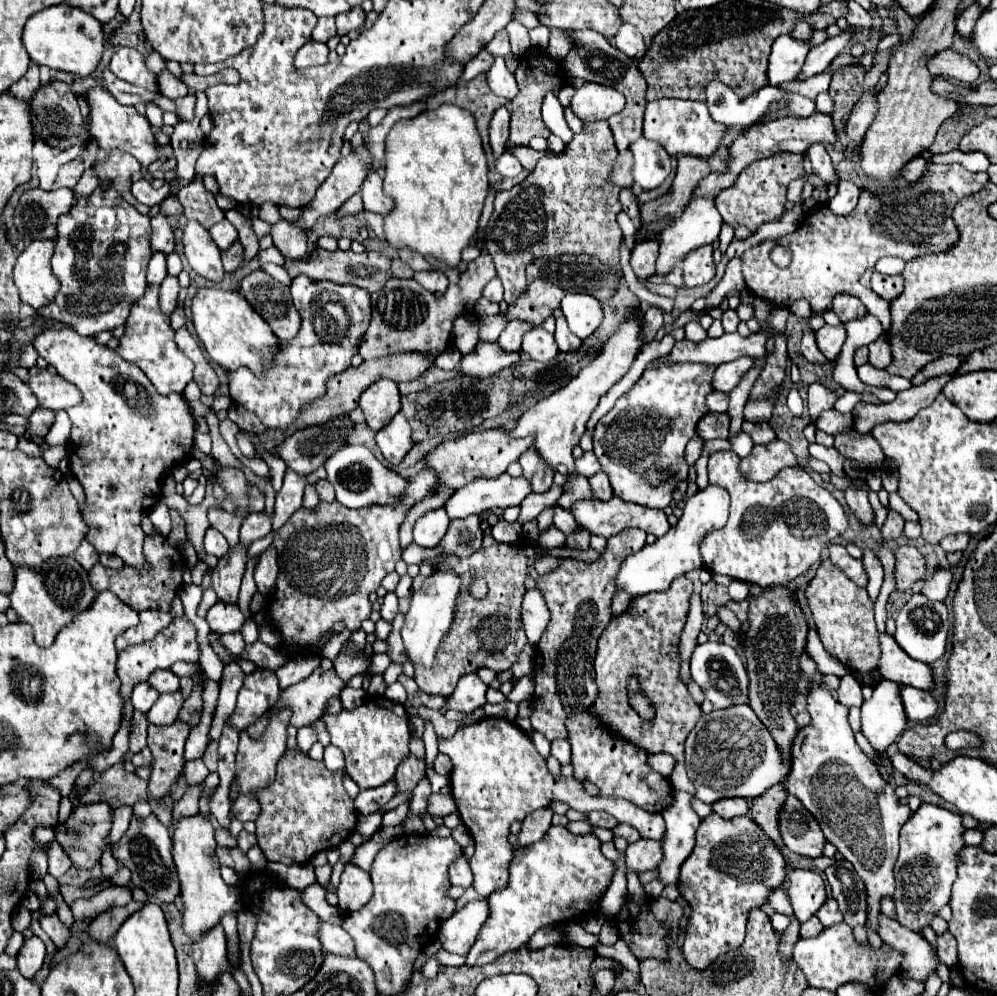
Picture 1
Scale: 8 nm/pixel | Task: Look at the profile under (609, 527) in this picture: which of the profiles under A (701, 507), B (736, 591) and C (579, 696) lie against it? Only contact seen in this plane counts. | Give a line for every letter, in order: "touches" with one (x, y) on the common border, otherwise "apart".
A: touches (665, 533)
B: apart
C: touches (629, 527)

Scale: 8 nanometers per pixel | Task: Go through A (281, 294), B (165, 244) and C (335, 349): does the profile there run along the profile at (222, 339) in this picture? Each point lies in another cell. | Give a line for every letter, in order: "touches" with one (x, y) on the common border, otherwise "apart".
A: touches (259, 315)
B: apart
C: touches (261, 364)

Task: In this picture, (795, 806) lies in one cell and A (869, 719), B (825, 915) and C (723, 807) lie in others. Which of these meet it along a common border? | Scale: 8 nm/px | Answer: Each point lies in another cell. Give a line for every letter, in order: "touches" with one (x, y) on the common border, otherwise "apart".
A: apart
B: apart
C: apart

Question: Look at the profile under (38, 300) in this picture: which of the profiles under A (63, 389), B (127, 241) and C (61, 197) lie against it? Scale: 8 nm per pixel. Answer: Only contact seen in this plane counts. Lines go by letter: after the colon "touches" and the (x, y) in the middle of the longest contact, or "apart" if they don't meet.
A: apart
B: touches (54, 275)
C: touches (41, 238)

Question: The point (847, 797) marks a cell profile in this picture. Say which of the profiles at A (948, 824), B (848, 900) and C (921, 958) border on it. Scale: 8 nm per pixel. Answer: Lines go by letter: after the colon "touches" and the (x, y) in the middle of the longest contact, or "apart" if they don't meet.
A: touches (898, 854)
B: touches (862, 883)
C: touches (879, 923)

